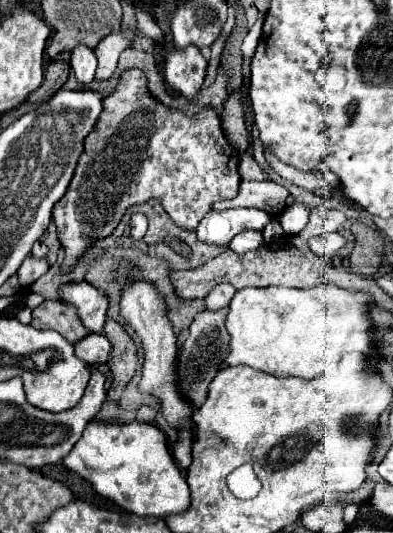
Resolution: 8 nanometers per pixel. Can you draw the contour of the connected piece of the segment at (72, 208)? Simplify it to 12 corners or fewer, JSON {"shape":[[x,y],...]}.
{"shape":[[124,70],[52,220],[68,270],[130,206],[194,230],[238,194],[212,106]]}

